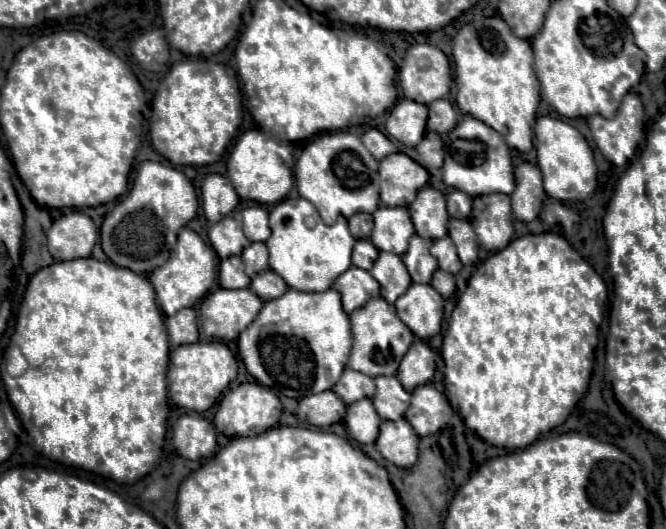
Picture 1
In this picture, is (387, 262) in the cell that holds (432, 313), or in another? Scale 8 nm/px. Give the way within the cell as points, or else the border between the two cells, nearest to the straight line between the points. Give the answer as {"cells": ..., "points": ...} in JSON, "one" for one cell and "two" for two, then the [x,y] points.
{"cells":"two","points":[[394,305],[395,301],[400,296],[402,296],[402,294],[406,292],[406,290],[413,283]]}

